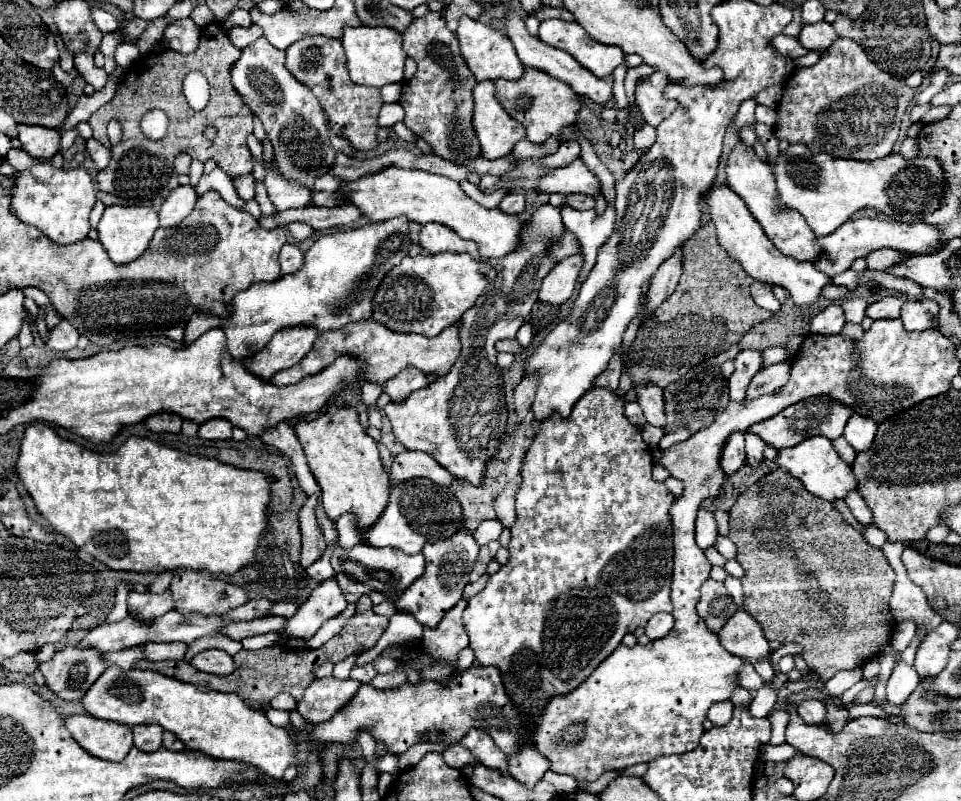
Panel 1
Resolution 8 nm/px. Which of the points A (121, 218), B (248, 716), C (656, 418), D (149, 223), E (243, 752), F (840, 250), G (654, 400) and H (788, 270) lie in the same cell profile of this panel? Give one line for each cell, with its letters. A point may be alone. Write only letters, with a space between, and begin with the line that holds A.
A D
B E
C G
F
H

